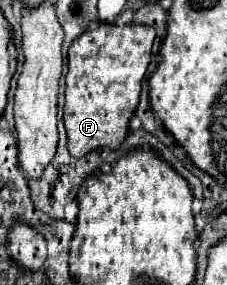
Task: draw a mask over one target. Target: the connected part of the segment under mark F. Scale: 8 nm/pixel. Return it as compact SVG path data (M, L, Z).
M97 24L85 30L69 46L69 72L65 88L65 128L69 152L83 158L93 150L117 150L129 134L129 120L135 114L141 82L151 62L155 30L143 24Z

